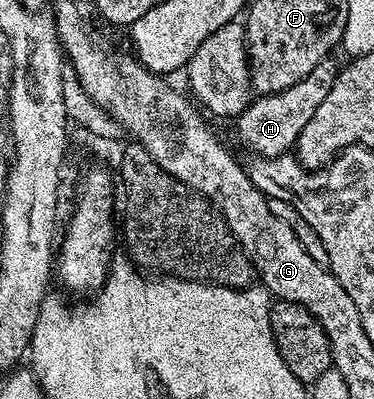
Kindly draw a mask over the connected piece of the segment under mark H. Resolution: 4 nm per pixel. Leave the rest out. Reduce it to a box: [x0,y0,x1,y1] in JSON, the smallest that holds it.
[235,57,338,156]

